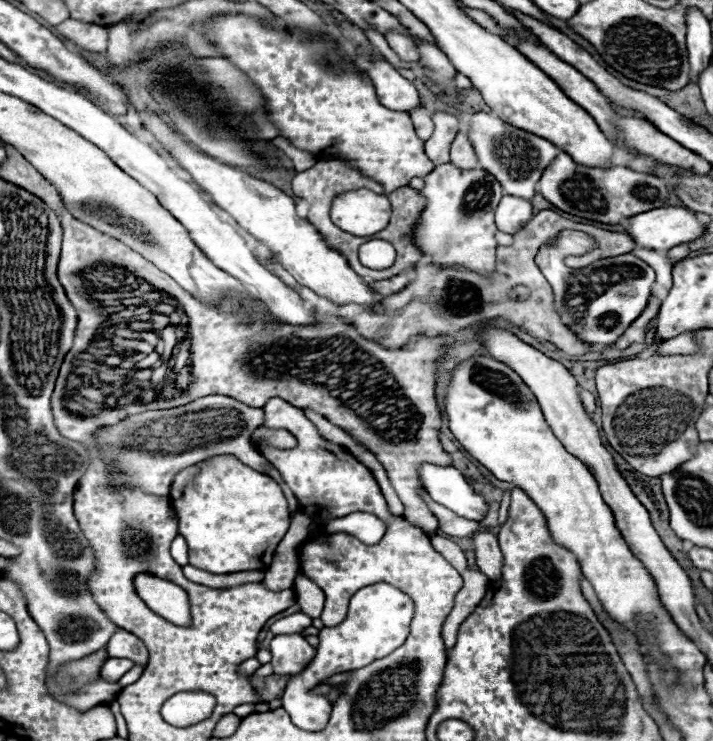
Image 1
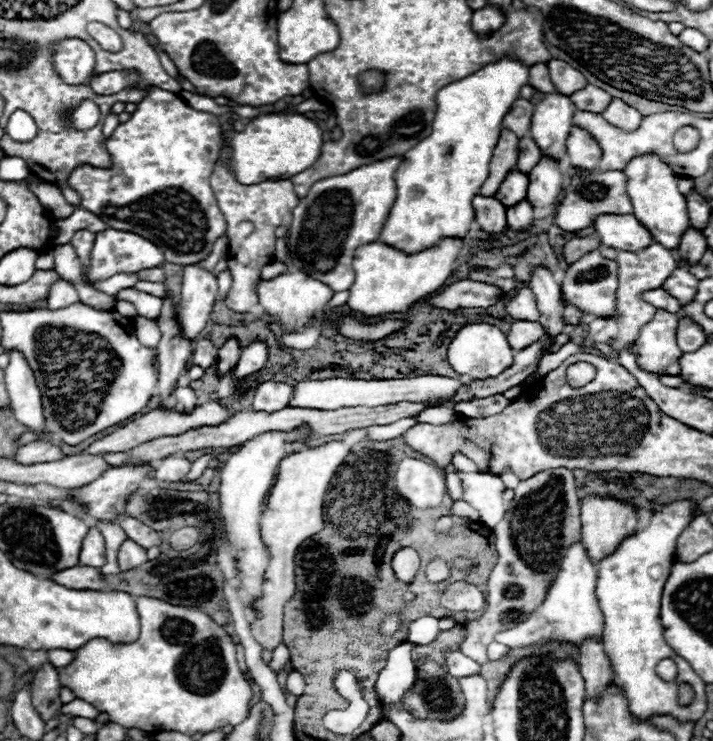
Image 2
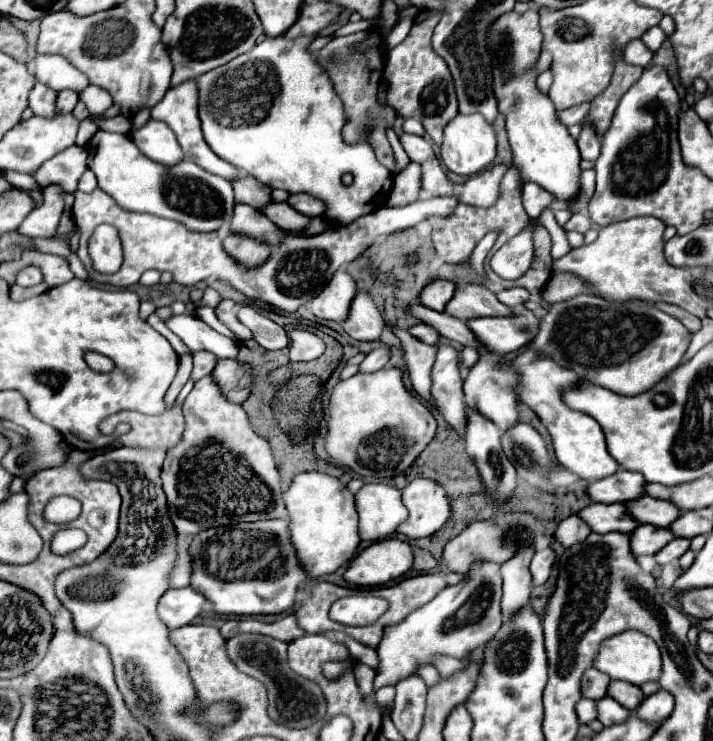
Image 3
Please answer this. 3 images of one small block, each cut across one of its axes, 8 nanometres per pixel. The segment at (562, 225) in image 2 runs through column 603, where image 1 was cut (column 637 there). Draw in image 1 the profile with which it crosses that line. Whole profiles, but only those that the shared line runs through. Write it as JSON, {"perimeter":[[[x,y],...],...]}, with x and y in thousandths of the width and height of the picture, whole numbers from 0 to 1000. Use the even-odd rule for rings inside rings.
{"perimeter":[[[783,205],[777,219],[763,229],[757,240],[757,259],[771,275],[783,278],[785,283],[847,302],[870,302],[875,294],[926,281],[934,275],[931,267],[940,265],[937,251],[914,235],[889,232],[875,224],[816,224],[808,221],[794,205]]]}

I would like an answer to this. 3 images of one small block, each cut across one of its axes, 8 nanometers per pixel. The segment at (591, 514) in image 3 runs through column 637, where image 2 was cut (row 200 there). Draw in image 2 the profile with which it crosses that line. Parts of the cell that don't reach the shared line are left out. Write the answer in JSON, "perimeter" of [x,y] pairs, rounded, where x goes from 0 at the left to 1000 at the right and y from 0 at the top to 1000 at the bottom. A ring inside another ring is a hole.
{"perimeter":[[[732,270],[732,273],[721,275],[718,281],[712,278],[710,286],[712,286],[712,308],[718,308],[718,310],[735,310],[735,308],[741,308],[741,305],[746,302],[746,297],[749,297],[749,291],[746,291],[746,278],[743,278],[741,270]]]}

